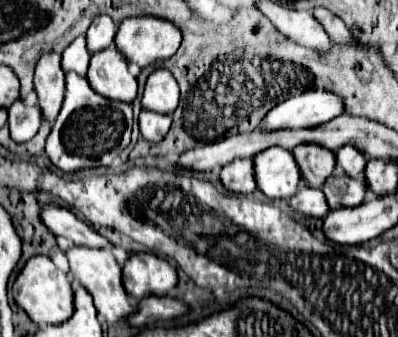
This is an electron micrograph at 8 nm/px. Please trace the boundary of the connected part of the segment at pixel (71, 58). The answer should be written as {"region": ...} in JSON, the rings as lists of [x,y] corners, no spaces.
{"region":[[[76,37],[62,53],[62,67],[64,71],[76,71],[78,75],[86,75],[88,63],[90,63],[90,51],[86,49],[86,37]]]}

